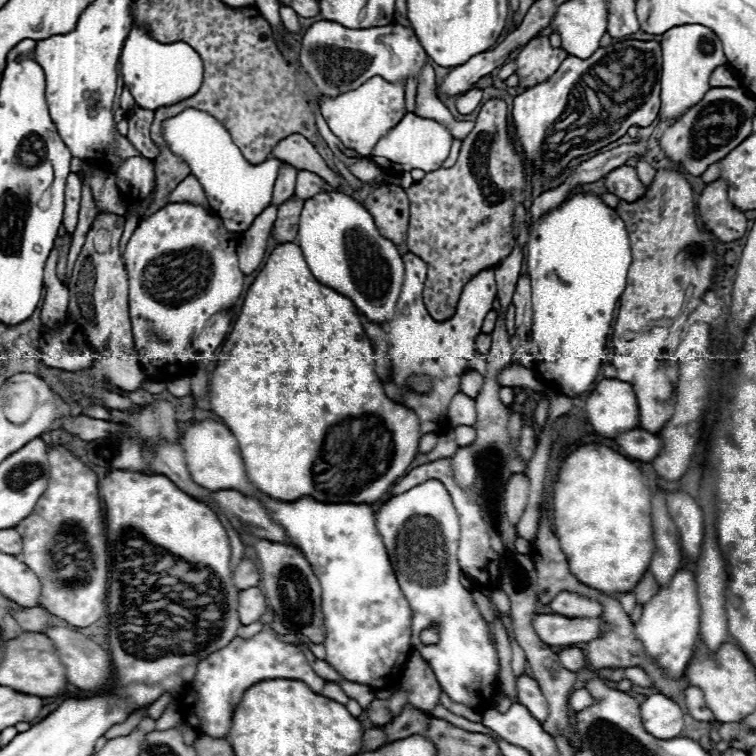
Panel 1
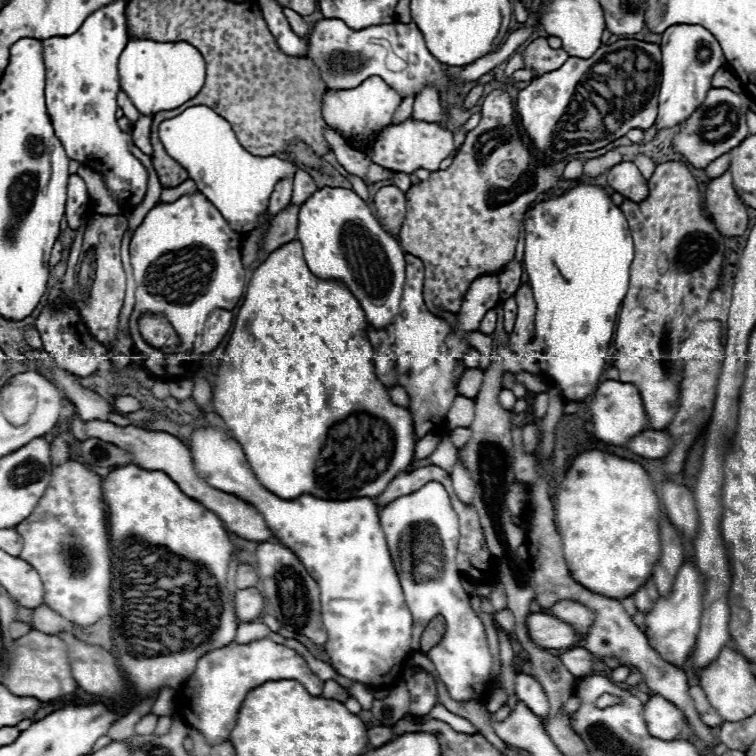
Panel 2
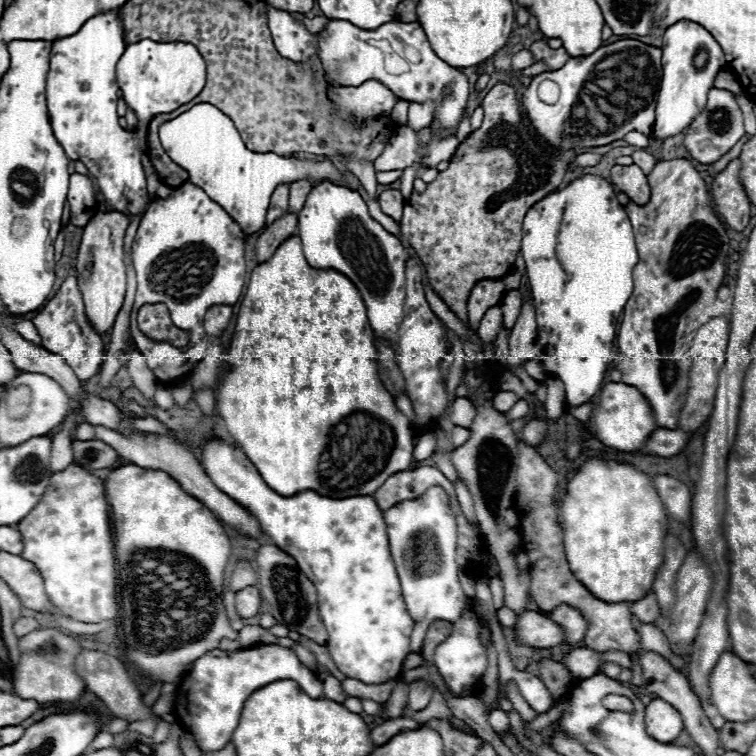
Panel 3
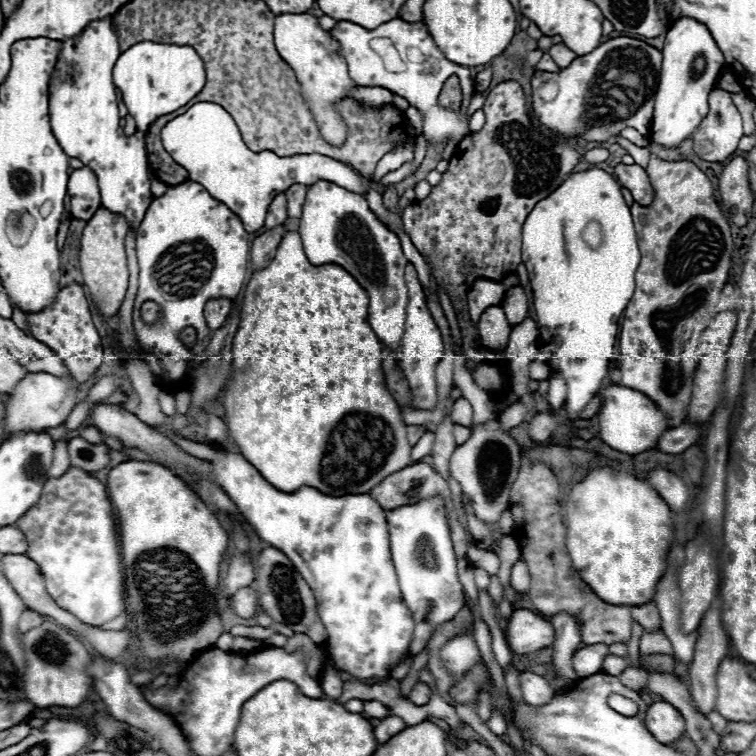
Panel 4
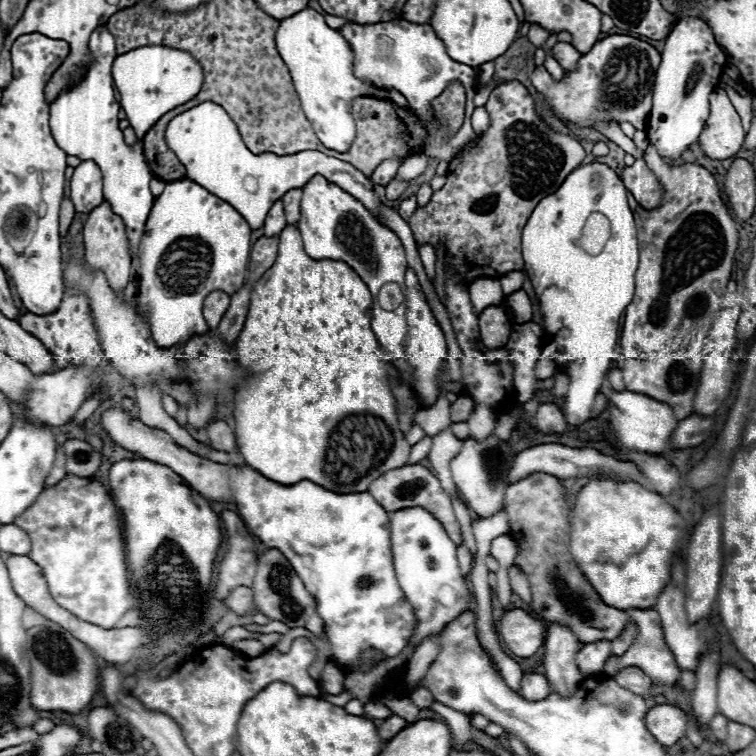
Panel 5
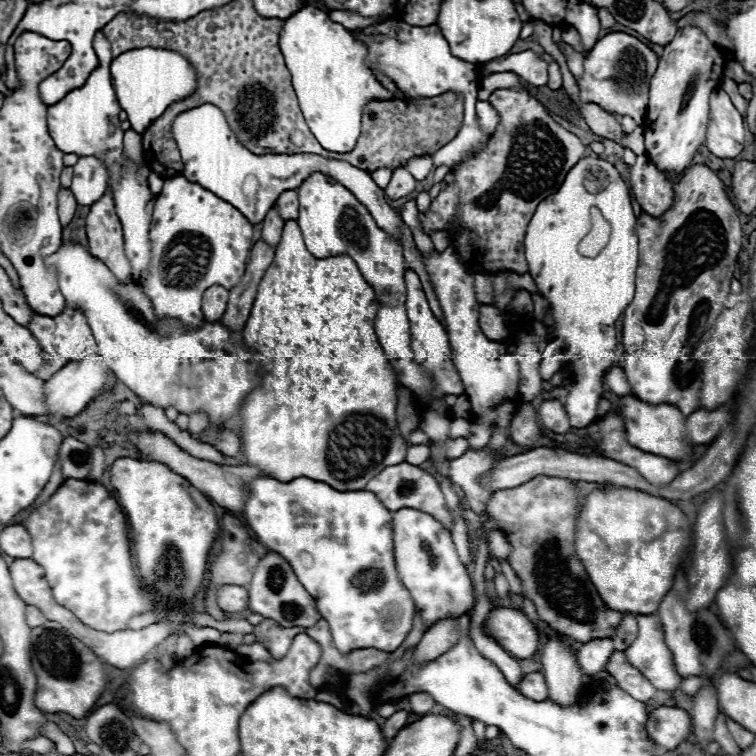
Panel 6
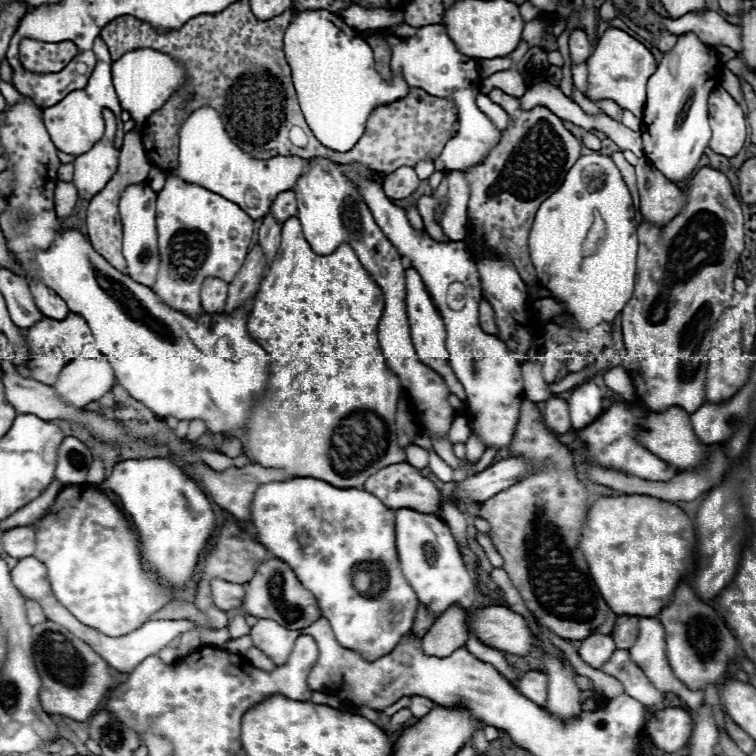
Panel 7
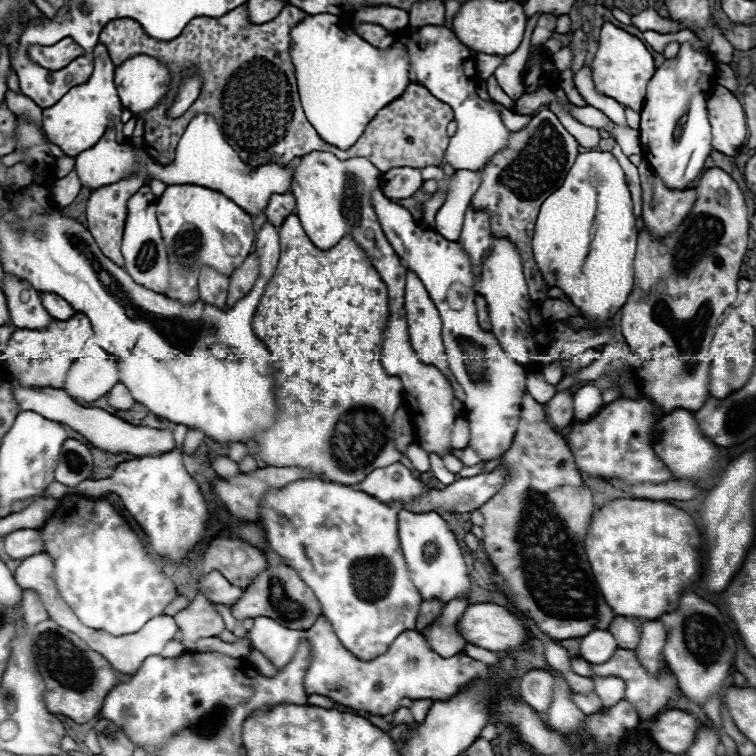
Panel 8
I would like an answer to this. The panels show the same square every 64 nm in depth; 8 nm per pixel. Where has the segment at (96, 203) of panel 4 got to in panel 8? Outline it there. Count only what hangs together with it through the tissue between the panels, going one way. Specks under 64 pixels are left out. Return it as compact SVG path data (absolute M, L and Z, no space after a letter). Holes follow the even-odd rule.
M108 130L94 148L76 156L80 182L90 190L136 174L136 164L136 150L130 150L130 144L118 144L112 130Z

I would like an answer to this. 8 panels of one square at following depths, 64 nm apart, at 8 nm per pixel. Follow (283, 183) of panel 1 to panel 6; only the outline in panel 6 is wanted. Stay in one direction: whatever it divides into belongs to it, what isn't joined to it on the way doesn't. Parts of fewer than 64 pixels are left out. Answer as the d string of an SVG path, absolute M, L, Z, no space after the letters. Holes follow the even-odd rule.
M272 208L272 210L266 214L264 222L262 222L262 240L264 240L268 246L276 248L278 242L280 242L282 228L284 228L284 220L280 218L278 210Z

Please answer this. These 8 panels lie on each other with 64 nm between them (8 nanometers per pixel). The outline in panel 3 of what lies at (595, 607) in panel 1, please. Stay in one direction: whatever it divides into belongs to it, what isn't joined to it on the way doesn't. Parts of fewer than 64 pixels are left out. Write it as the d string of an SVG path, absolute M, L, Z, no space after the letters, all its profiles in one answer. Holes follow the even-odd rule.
M558 606L554 612L550 612L550 618L564 630L562 646L576 646L582 642L588 624L578 610L572 610L570 606Z

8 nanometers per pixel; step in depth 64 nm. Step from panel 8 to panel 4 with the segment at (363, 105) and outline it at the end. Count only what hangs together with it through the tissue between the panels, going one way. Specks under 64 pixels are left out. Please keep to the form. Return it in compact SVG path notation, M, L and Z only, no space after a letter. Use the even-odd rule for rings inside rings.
M280 14L274 22L274 42L280 56L292 66L302 96L312 112L312 118L318 124L322 138L332 146L342 146L348 138L348 126L340 116L336 104L344 100L358 84L348 76L348 66L344 56L340 54L340 44L330 36L328 30L320 28L318 16L314 14Z

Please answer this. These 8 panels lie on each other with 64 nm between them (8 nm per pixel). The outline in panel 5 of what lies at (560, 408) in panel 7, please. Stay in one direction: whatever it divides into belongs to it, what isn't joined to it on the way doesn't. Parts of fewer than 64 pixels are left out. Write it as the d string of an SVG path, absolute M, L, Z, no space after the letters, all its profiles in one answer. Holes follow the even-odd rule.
M548 402L538 408L538 414L534 418L534 428L540 434L554 434L554 432L564 432L568 426L562 410L558 404Z

